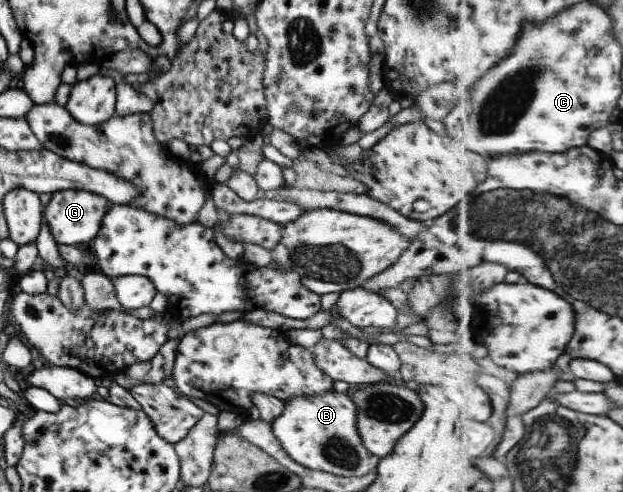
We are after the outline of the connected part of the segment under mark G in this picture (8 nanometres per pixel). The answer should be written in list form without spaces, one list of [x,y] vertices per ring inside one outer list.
[[[67,189],[52,193],[49,202],[43,206],[43,219],[49,225],[56,244],[72,245],[87,242],[94,238],[102,223],[110,203],[103,196],[83,189]]]

